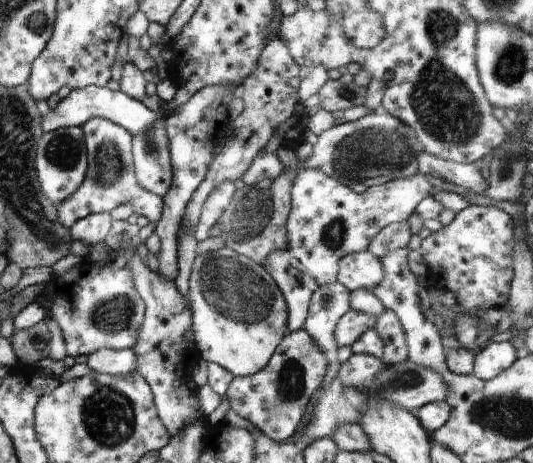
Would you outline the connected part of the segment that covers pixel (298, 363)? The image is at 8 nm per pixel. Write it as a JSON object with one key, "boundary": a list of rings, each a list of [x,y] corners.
{"boundary":[[[304,327],[287,332],[261,371],[233,378],[226,393],[230,409],[251,421],[261,434],[274,442],[285,441],[299,430],[312,395],[322,387],[327,368],[326,355]]]}

